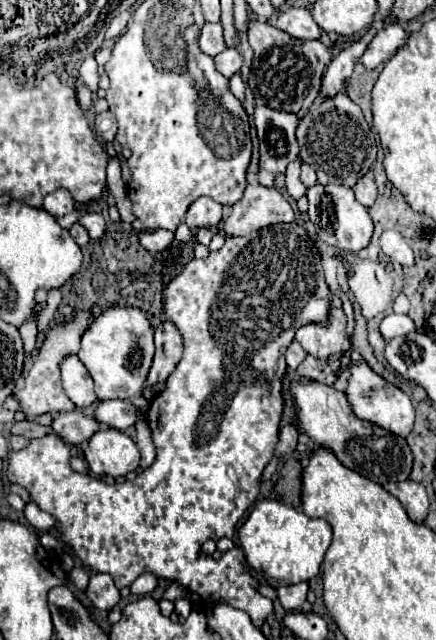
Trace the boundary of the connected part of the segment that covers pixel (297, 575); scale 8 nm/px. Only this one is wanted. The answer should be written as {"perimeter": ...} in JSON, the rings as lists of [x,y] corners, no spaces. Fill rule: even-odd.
{"perimeter":[[[258,501],[238,531],[246,561],[268,579],[294,585],[310,581],[320,573],[324,555],[332,543],[332,527],[324,519],[312,519],[306,513],[284,505],[282,501]]]}

